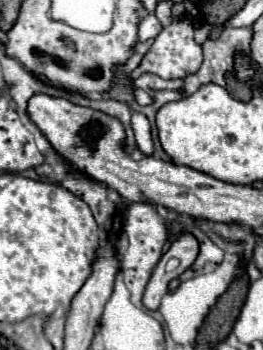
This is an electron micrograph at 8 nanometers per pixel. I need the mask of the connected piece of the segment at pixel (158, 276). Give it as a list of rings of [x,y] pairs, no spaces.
[[[180,235],[178,239],[172,241],[170,249],[158,261],[144,291],[142,303],[146,309],[156,311],[160,307],[160,299],[166,295],[168,283],[180,277],[194,263],[196,255],[198,255],[198,241],[192,235]]]

